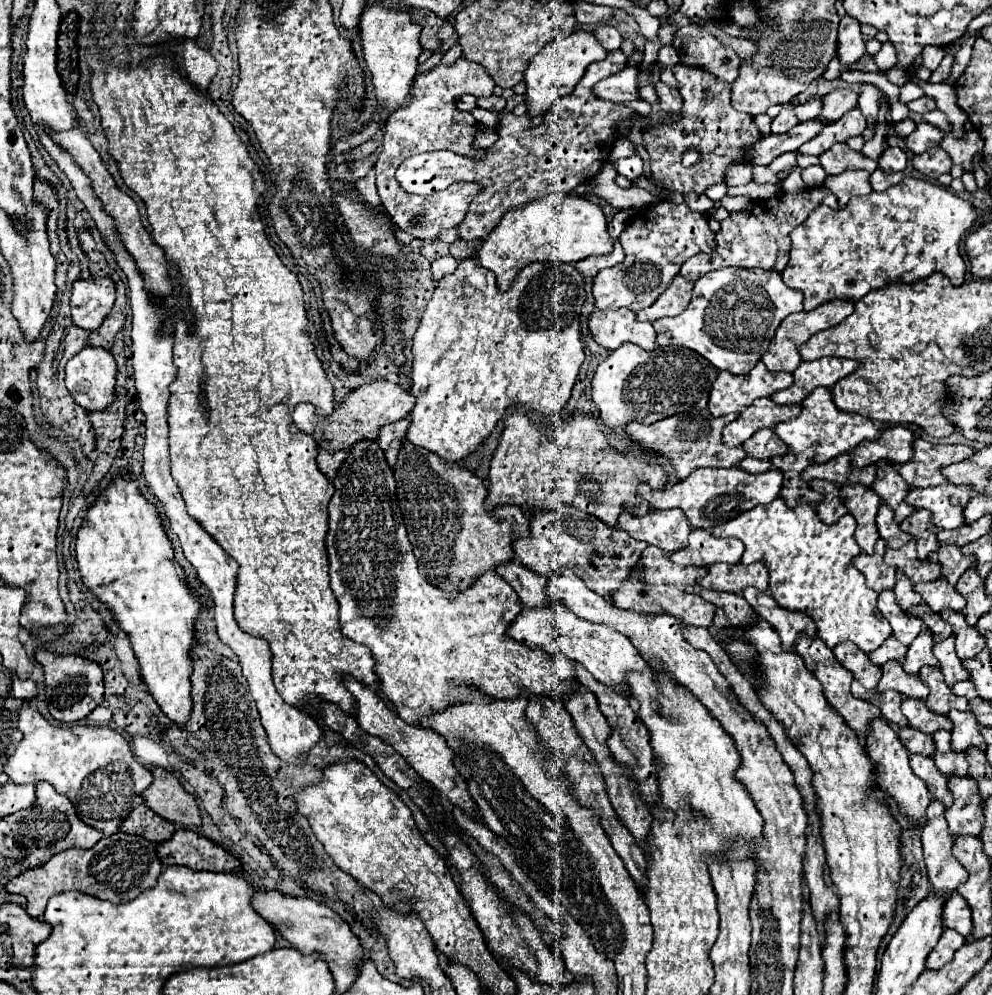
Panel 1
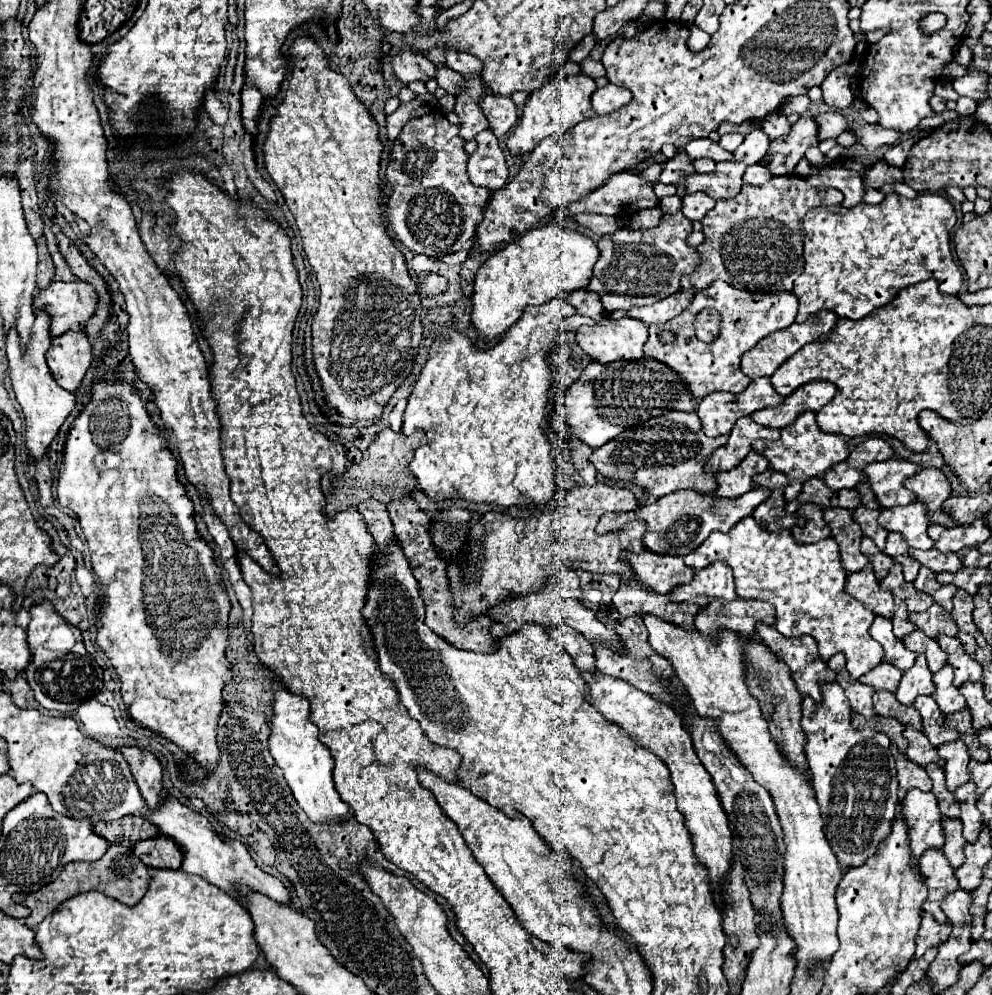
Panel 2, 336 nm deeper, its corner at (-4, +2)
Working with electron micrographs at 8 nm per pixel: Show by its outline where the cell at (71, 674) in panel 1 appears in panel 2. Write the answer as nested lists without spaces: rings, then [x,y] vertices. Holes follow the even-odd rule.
[[[40,602],[30,608],[28,648],[30,662],[26,666],[26,680],[34,690],[36,702],[46,710],[56,710],[62,714],[78,710],[82,700],[94,698],[102,688],[102,668],[86,652],[82,634],[76,626],[68,624],[50,602]]]

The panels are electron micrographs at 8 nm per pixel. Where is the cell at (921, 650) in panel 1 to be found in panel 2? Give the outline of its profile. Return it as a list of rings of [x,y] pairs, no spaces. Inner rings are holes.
[[[918,654],[914,666],[904,672],[896,690],[896,698],[900,704],[912,706],[916,696],[920,694],[926,694],[926,696],[934,694],[934,682],[932,682],[932,672],[928,670],[928,664],[926,664],[926,656]]]

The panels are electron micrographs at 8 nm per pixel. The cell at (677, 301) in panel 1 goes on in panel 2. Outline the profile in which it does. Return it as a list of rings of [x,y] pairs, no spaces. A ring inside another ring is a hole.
[[[682,290],[682,292],[676,292],[674,296],[668,296],[664,300],[654,302],[650,306],[630,308],[628,318],[642,320],[644,324],[664,324],[664,322],[672,320],[674,316],[678,316],[682,310],[686,310],[690,306],[692,298],[694,298],[694,292]]]

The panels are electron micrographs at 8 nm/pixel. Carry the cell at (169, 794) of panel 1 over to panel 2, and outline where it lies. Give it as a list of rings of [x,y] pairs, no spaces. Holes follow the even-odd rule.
[[[122,746],[120,752],[124,754],[134,782],[140,788],[140,794],[144,796],[150,810],[158,808],[162,802],[162,766],[156,760],[156,756],[148,750],[140,750],[136,746]]]

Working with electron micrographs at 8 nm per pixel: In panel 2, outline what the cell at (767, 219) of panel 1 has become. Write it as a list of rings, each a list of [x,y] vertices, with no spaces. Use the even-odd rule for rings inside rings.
[[[798,176],[770,178],[762,186],[744,184],[740,194],[736,194],[730,200],[718,200],[716,206],[702,218],[702,232],[706,238],[704,244],[698,246],[702,262],[690,276],[682,276],[680,290],[704,290],[712,282],[722,280],[726,284],[732,284],[734,288],[750,292],[790,292],[792,282],[802,274],[804,268],[802,218],[808,210],[830,204],[842,204],[842,192],[838,192],[836,188],[814,188]]]

